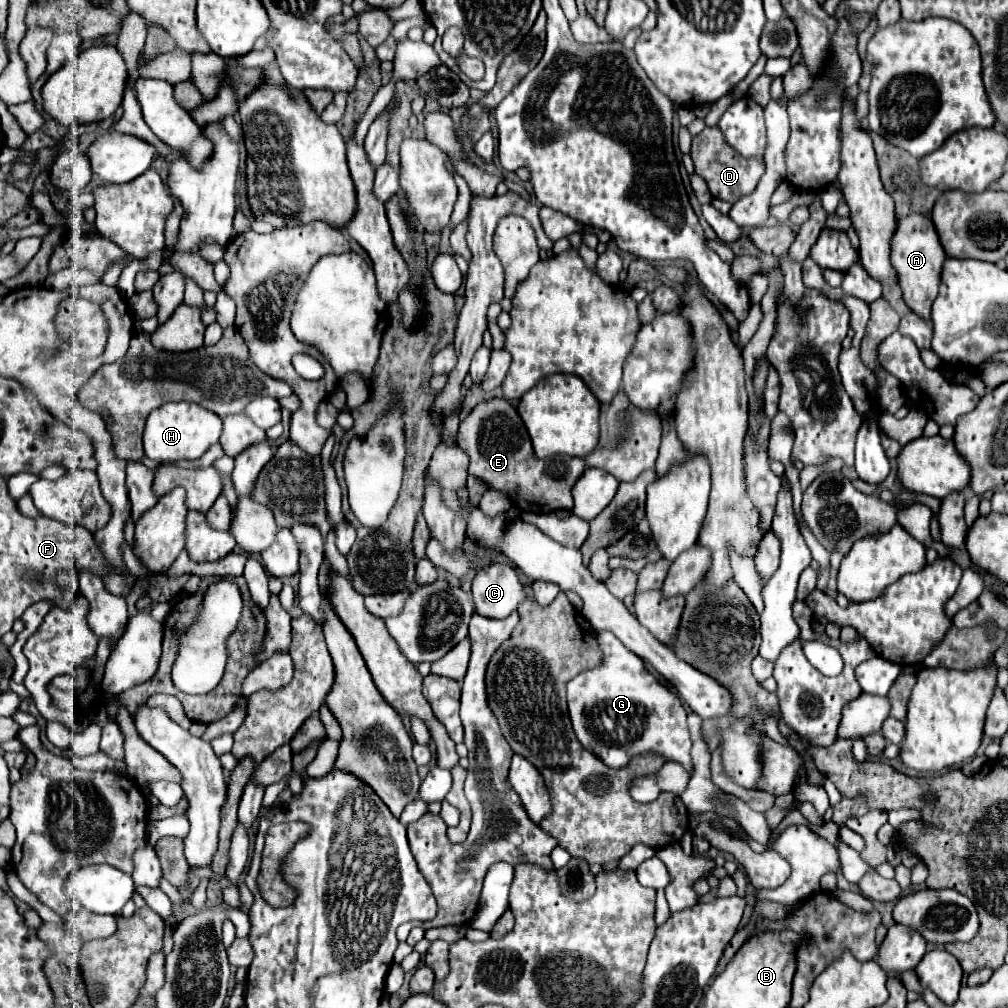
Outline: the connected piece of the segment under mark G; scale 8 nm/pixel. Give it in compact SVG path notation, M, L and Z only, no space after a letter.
M600 632L598 642L604 650L604 664L584 670L568 682L568 710L580 744L612 768L620 768L632 756L652 750L690 770L692 742L680 698L662 686L646 670L642 658L624 648L612 632Z

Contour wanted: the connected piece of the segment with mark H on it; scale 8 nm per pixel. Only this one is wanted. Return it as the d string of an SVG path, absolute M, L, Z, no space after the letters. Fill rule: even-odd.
M168 402L156 408L144 430L144 452L148 458L158 462L178 462L178 460L196 460L200 458L210 444L218 442L222 434L222 420L214 412L200 408L198 404L188 402Z

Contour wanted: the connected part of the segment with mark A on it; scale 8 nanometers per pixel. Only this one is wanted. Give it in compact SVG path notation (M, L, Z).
M912 212L906 218L900 218L896 232L892 234L892 256L890 258L892 258L892 266L898 274L898 284L902 288L904 302L918 316L930 318L930 308L932 308L932 302L936 300L938 288L940 288L942 264L946 260L944 248L938 240L932 220L924 214L918 214L918 212Z

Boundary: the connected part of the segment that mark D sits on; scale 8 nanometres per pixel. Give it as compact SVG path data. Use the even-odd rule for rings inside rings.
M718 126L714 128L704 128L700 134L696 134L692 138L692 148L690 148L690 156L692 156L692 162L694 162L694 170L696 174L700 174L712 196L718 198L718 200L724 200L724 202L730 202L734 204L736 200L740 200L740 196L752 192L752 188L756 188L758 184L758 178L764 174L764 158L762 156L742 156L738 154L722 136L722 132L718 130Z

